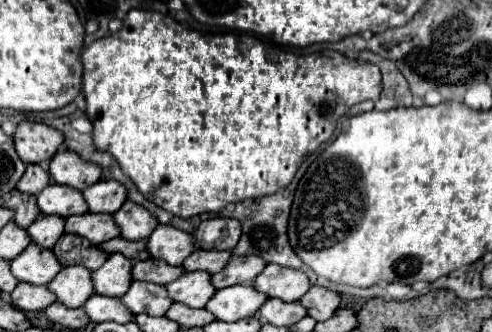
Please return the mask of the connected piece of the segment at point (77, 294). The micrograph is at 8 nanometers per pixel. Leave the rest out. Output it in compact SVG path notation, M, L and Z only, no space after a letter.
M63 267L57 277L47 285L51 293L57 295L57 301L63 303L69 309L81 307L91 295L93 295L93 283L91 283L91 273L81 267Z

